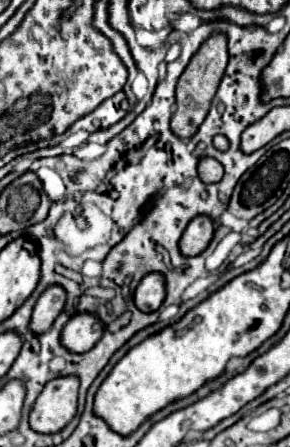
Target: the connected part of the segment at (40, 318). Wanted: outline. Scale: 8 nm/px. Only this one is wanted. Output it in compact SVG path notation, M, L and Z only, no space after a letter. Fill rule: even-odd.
M58 285L48 287L36 301L36 307L30 319L30 331L34 335L46 333L52 327L54 319L60 315L60 309L64 309L64 301L66 301L66 293L62 287Z

